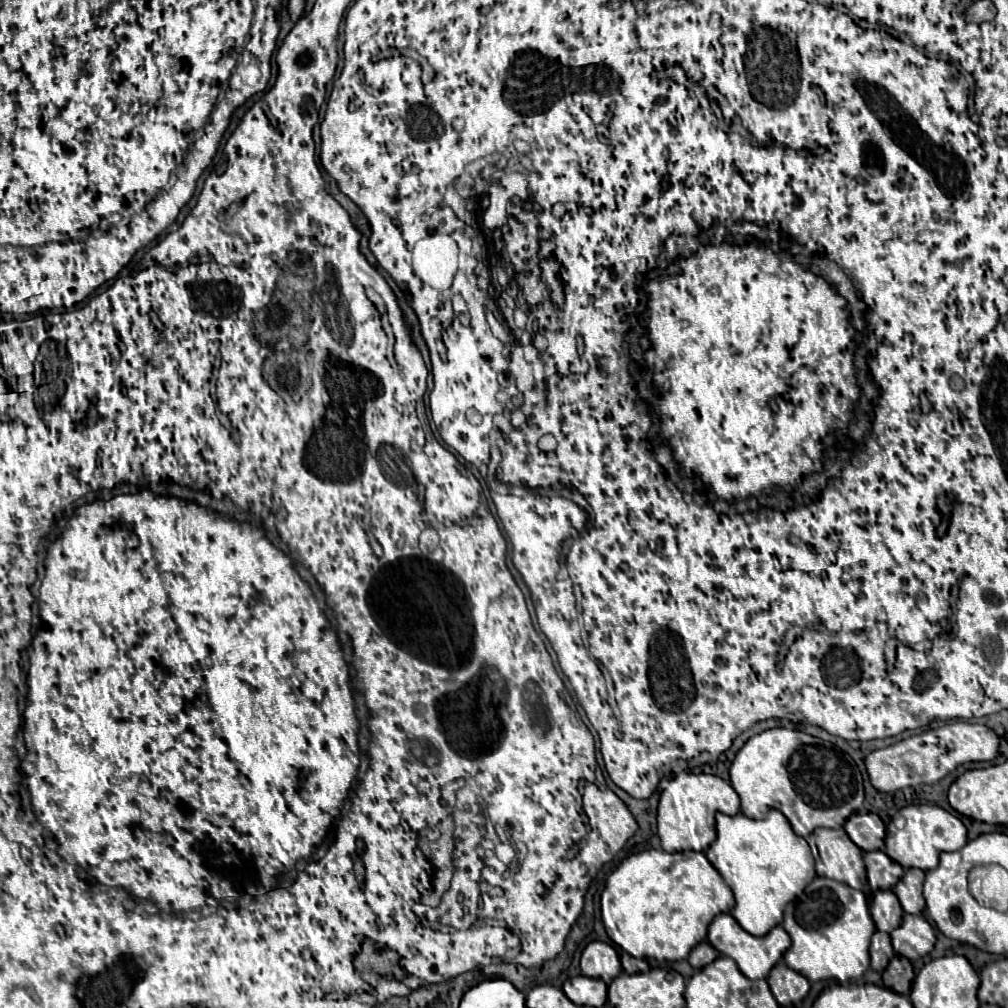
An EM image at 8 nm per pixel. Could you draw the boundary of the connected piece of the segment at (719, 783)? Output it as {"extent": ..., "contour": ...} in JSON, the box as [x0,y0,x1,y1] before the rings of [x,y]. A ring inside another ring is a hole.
{"extent":[657,771,739,853],"contour":[[[686,771],[674,775],[661,791],[657,807],[657,835],[667,853],[677,851],[705,851],[717,837],[715,813],[739,813],[739,795],[733,787],[713,774],[693,774]]]}

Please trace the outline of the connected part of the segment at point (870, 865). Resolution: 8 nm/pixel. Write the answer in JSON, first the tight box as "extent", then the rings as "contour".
{"extent":[865,851,903,891],"contour":[[[881,851],[865,853],[865,867],[867,867],[867,881],[871,891],[877,889],[893,889],[893,885],[901,879],[903,867],[897,865]]]}

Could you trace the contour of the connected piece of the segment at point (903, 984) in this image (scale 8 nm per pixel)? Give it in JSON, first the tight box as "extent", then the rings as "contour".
{"extent":[883,955,915,995],"contour":[[[895,955],[883,971],[883,985],[895,993],[907,995],[911,989],[913,977],[915,977],[915,971],[913,971],[913,965],[909,963],[909,959]]]}

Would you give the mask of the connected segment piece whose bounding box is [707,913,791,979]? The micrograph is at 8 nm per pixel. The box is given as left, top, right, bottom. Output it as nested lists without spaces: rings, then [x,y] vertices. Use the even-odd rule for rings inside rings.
[[[721,913],[713,919],[713,923],[709,925],[707,939],[719,953],[735,959],[741,973],[745,973],[745,977],[749,977],[749,979],[765,979],[769,975],[769,969],[773,969],[773,965],[777,965],[783,959],[785,951],[791,945],[789,935],[785,933],[785,929],[781,925],[777,925],[763,937],[755,937],[755,935],[743,931],[741,925],[737,925],[737,921],[733,921],[731,913]]]

